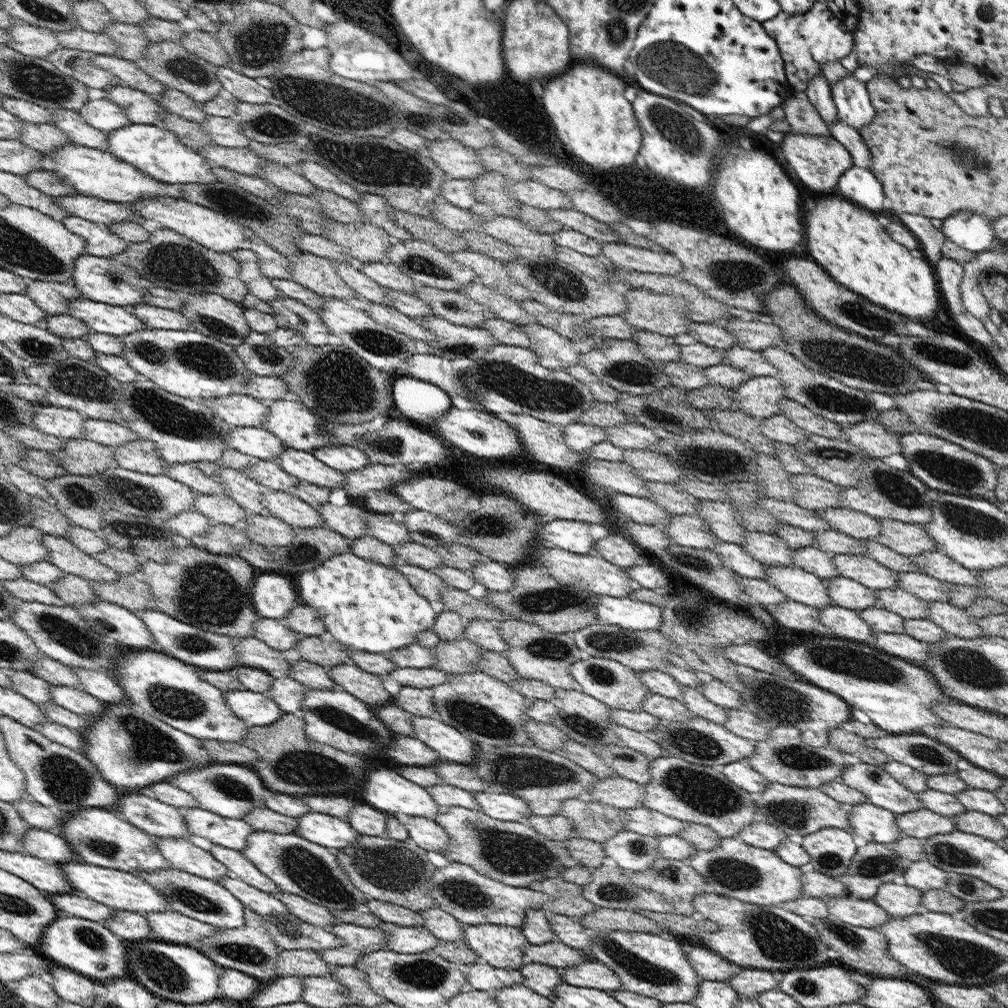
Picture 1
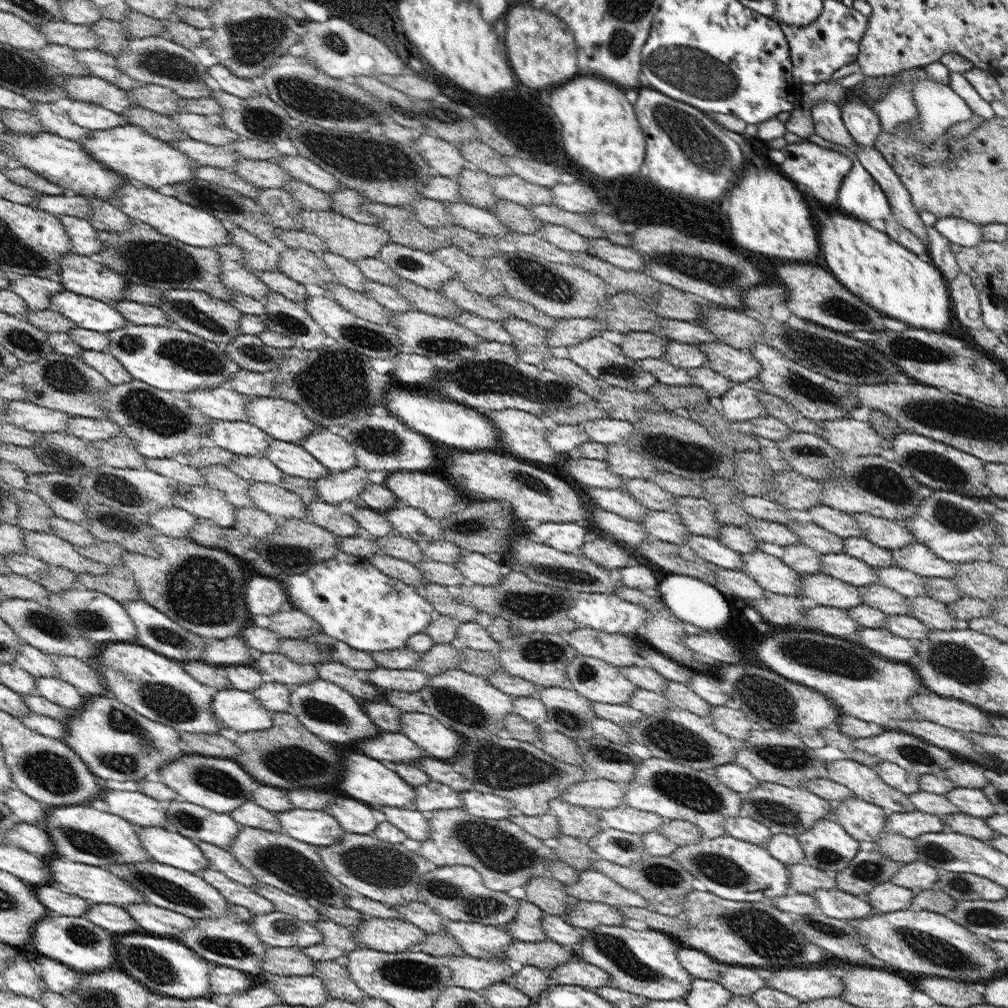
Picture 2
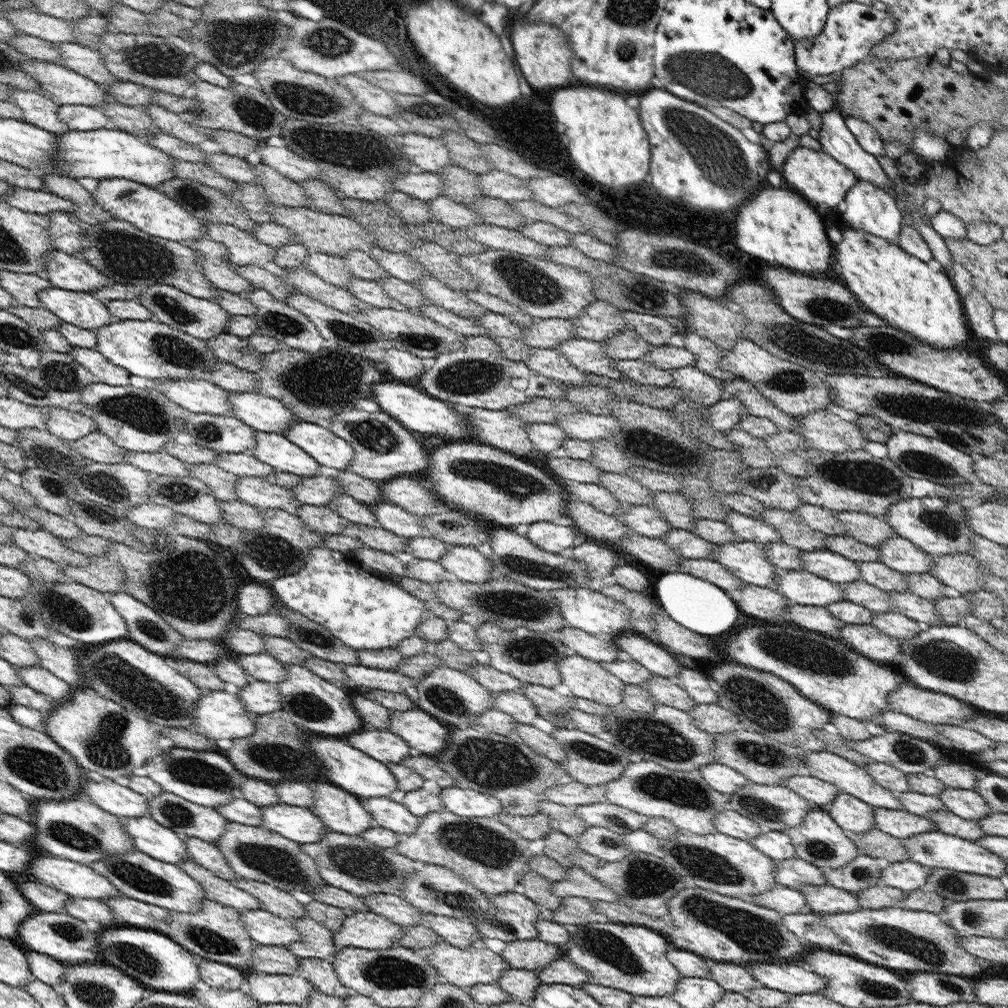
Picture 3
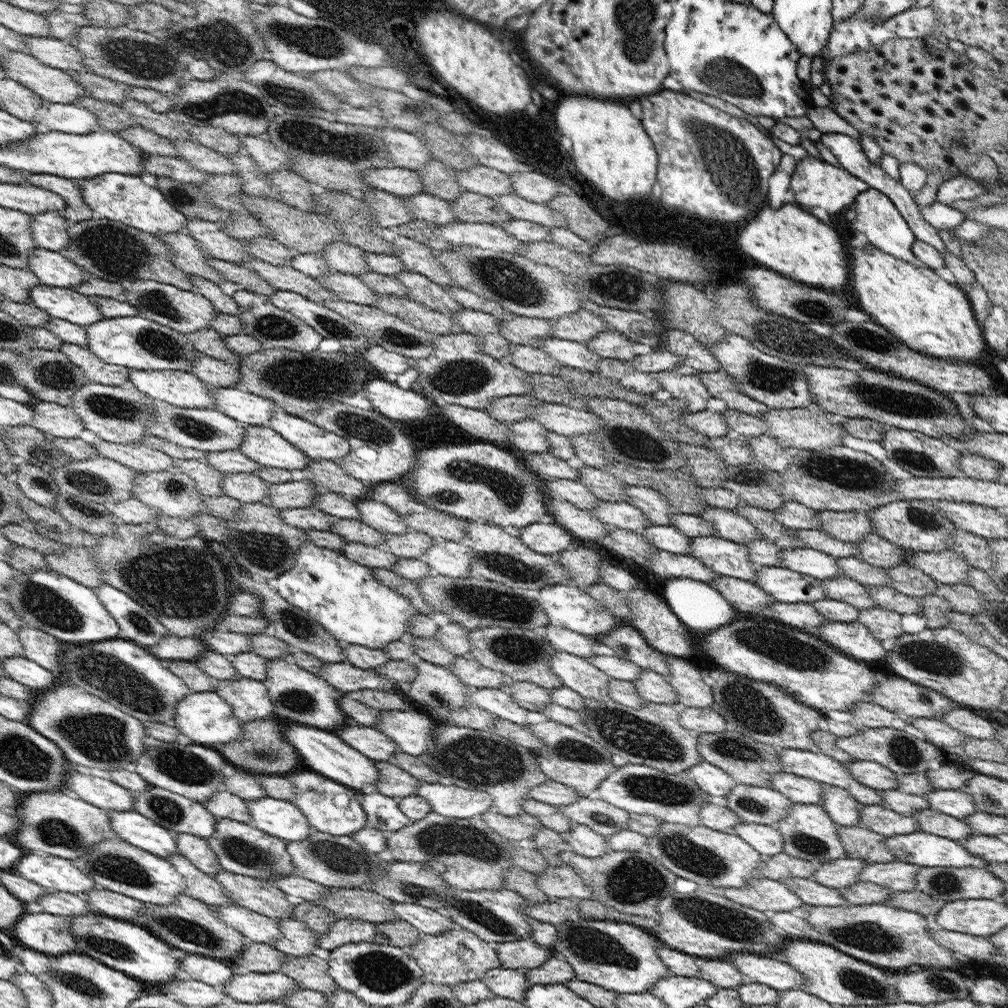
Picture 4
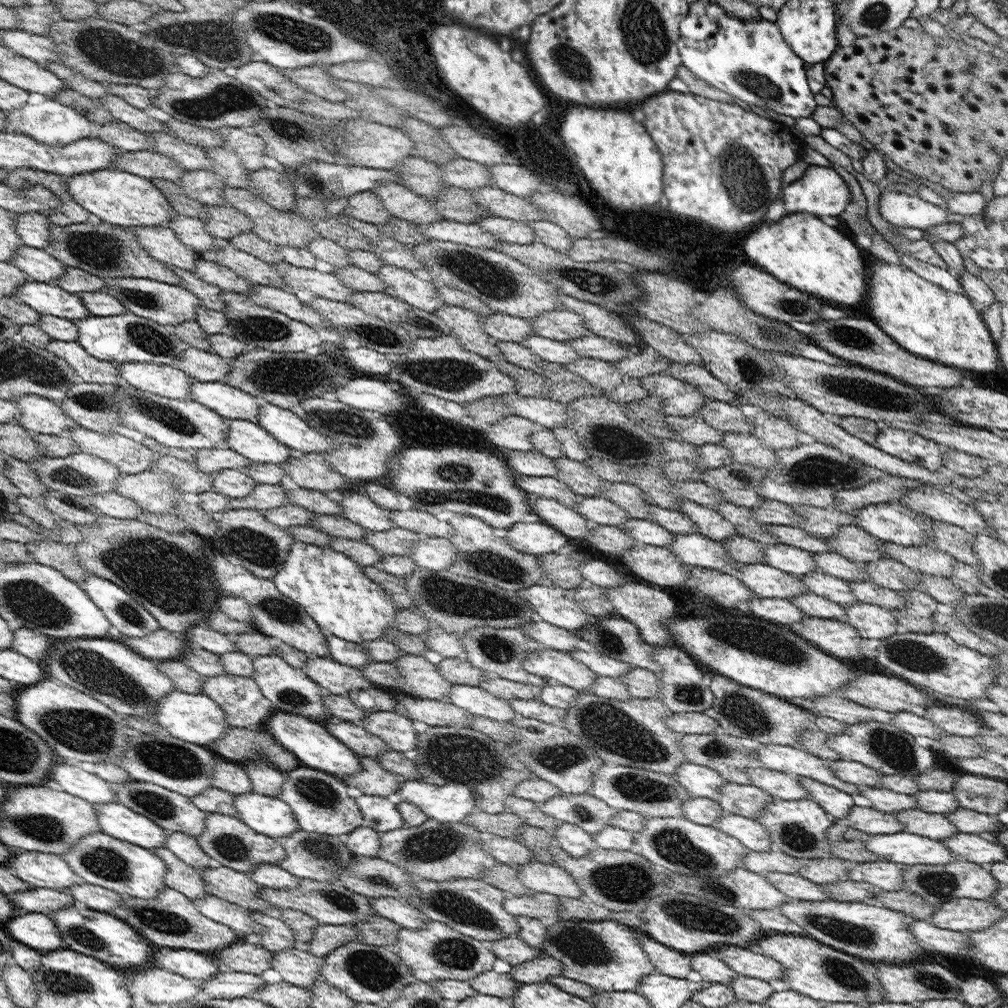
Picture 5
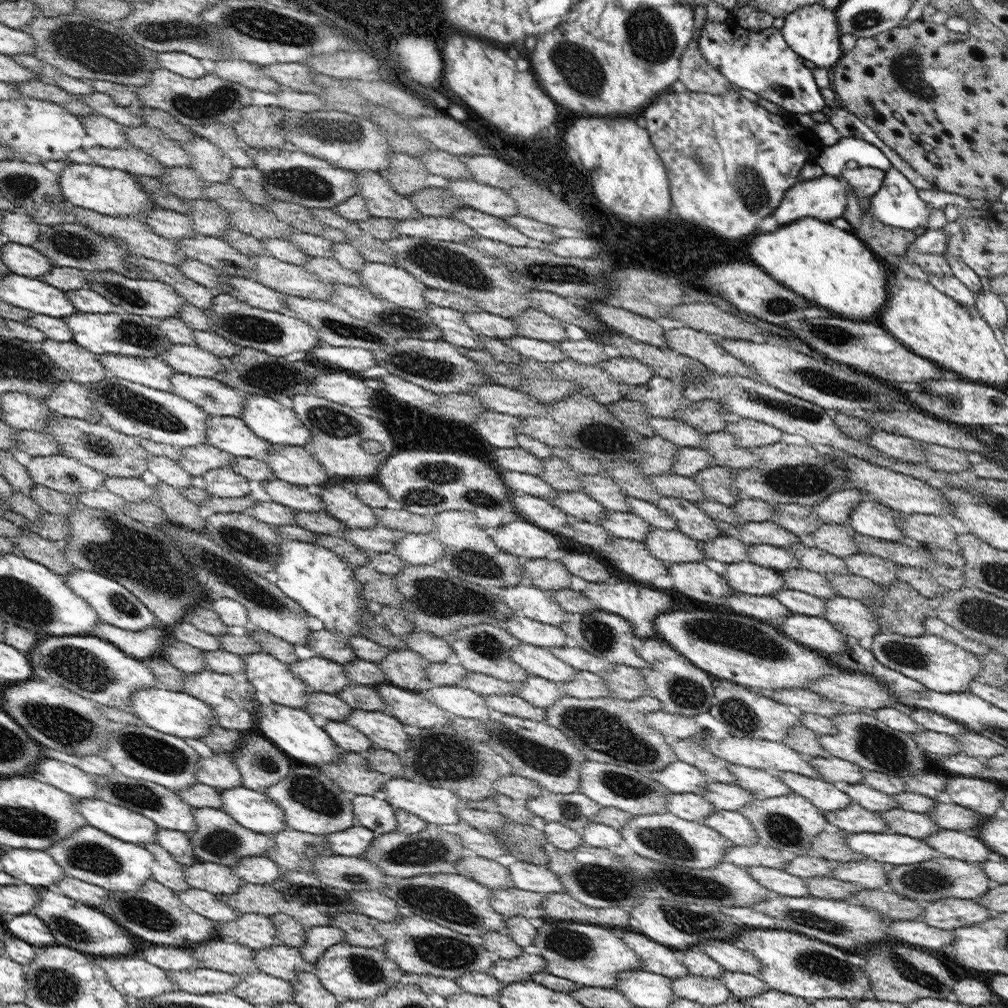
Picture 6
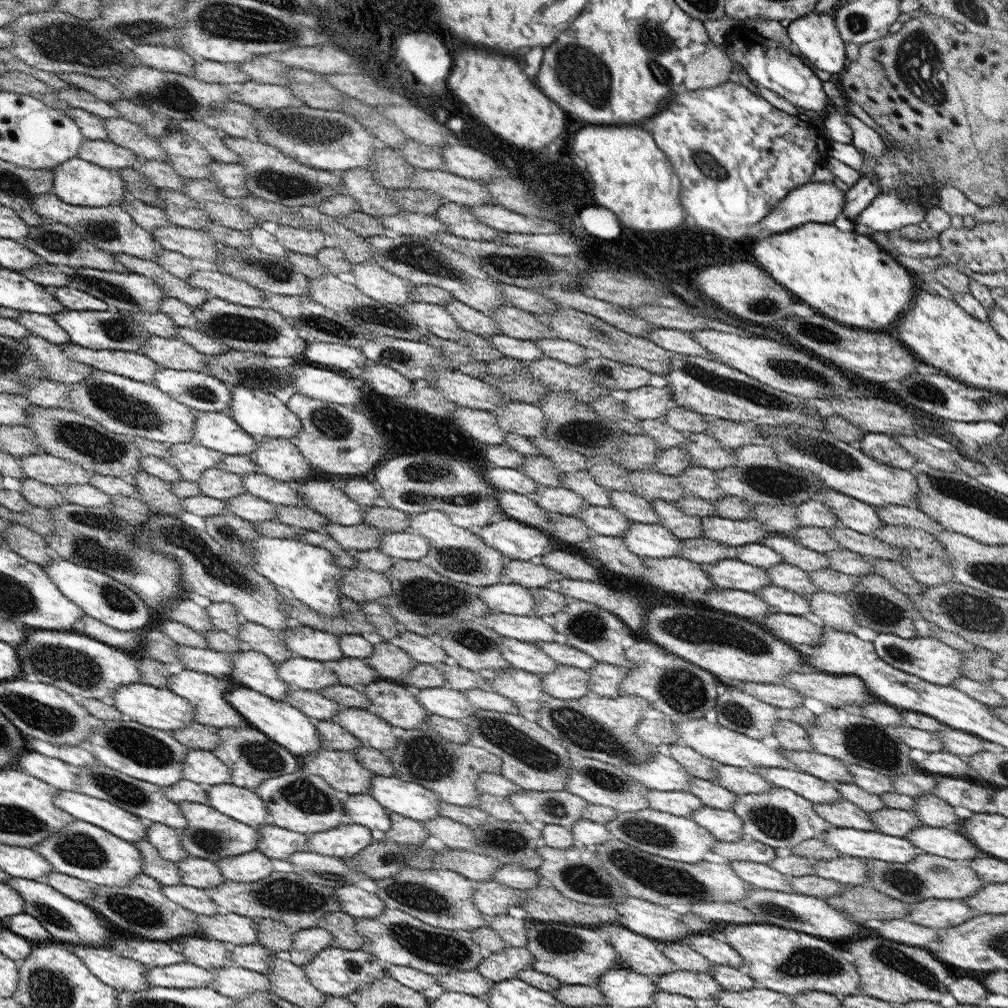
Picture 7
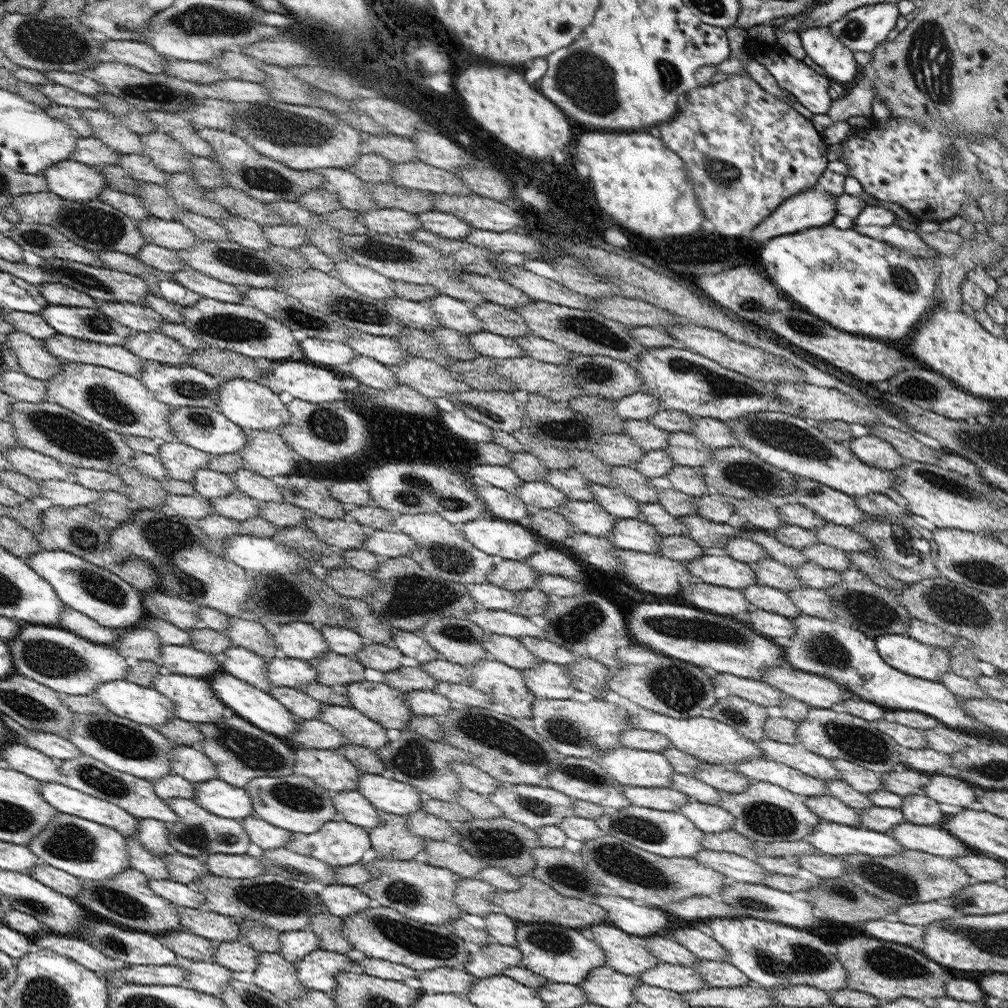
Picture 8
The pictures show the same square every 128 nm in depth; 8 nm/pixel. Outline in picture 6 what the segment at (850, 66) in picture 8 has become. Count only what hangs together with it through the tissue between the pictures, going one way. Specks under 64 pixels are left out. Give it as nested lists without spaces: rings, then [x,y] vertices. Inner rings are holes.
[[[819,4],[801,6],[793,10],[783,18],[783,26],[779,29],[783,41],[792,52],[795,52],[801,59],[813,63],[819,69],[830,68],[839,61],[843,51],[840,48],[840,41],[843,38],[838,32],[835,12],[825,9]]]

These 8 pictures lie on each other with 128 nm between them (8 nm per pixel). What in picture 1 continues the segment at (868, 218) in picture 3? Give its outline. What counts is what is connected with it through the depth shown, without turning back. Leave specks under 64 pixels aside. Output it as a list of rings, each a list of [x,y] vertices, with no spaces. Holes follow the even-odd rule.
[[[851,166],[839,176],[835,194],[859,208],[875,214],[883,212],[885,203],[882,185],[869,169]]]

